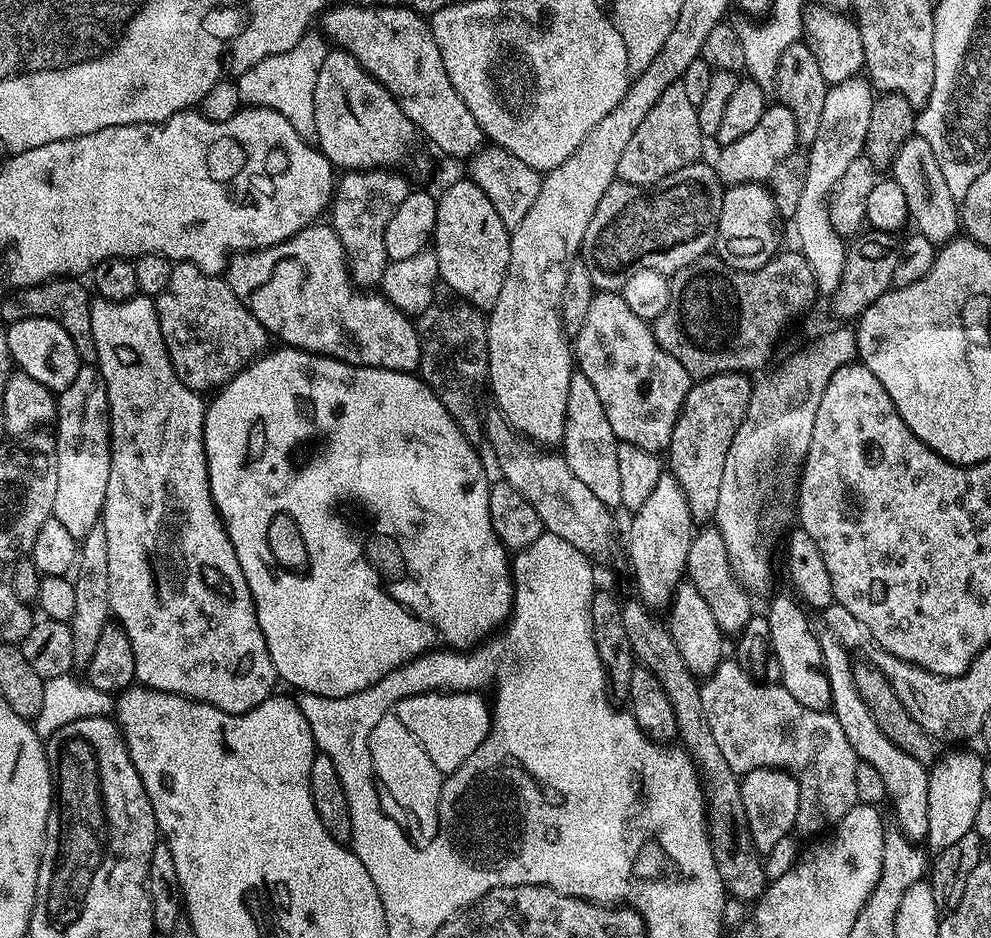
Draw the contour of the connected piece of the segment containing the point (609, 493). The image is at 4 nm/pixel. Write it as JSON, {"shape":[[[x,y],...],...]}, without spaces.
{"shape":[[[579,370],[573,371],[570,390],[566,394],[562,455],[570,470],[574,470],[575,476],[594,493],[598,502],[602,502],[610,510],[620,508],[622,489],[618,474],[618,441],[614,430],[610,430],[610,418],[606,418],[606,410],[602,410],[602,402],[598,399],[590,378],[586,378],[586,374]]]}

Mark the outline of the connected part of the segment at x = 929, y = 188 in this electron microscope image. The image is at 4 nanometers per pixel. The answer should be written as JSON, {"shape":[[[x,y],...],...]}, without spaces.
{"shape":[[[918,135],[909,136],[893,157],[890,170],[891,179],[896,180],[898,186],[902,186],[902,194],[906,194],[911,223],[916,223],[915,231],[937,246],[957,239],[961,231],[958,201],[950,194],[950,186],[946,186],[946,178],[942,178],[942,166],[938,166],[938,158],[934,158],[934,150],[930,150],[928,143]]]}

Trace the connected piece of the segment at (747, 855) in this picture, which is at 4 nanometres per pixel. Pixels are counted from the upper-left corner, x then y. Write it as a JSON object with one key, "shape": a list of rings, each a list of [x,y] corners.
{"shape":[[[639,598],[631,599],[625,599],[622,604],[622,623],[626,625],[626,638],[630,638],[635,663],[650,670],[654,678],[662,682],[666,698],[670,698],[670,706],[674,706],[679,743],[692,757],[696,775],[700,777],[704,790],[708,837],[725,893],[745,902],[755,902],[764,895],[770,881],[764,872],[762,854],[754,846],[754,838],[750,838],[746,806],[742,806],[741,777],[734,770],[730,770],[730,762],[722,758],[722,750],[718,750],[718,742],[714,742],[710,722],[702,710],[701,681],[692,673],[690,666],[686,666],[667,623],[661,617],[659,620],[656,617],[659,615],[654,614],[653,609],[647,608]]]}

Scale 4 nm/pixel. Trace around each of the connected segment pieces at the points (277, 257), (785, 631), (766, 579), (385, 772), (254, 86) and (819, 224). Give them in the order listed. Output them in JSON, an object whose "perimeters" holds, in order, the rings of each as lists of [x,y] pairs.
{"perimeters":[[[[317,222],[309,227],[304,228],[298,234],[294,234],[288,240],[278,242],[269,248],[260,248],[256,252],[242,252],[232,257],[228,261],[226,269],[226,279],[230,290],[234,290],[234,294],[238,298],[238,302],[242,302],[242,306],[246,306],[254,314],[254,318],[258,318],[258,322],[262,322],[262,326],[267,330],[269,337],[276,336],[281,345],[289,348],[301,348],[303,352],[313,352],[319,356],[329,356],[335,360],[341,360],[347,364],[353,364],[359,368],[385,368],[386,370],[394,370],[395,372],[415,373],[420,366],[420,339],[416,333],[415,323],[402,310],[398,310],[391,302],[376,290],[354,290],[352,277],[348,275],[348,260],[344,256],[342,250],[342,242],[338,238],[338,234],[327,223]]],[[[789,596],[774,597],[766,609],[770,622],[772,653],[776,655],[776,661],[780,667],[779,683],[783,684],[786,690],[790,690],[790,695],[797,702],[802,702],[802,706],[810,710],[826,712],[832,707],[832,699],[830,698],[830,678],[826,678],[820,649],[820,637],[815,631],[812,633],[812,624],[804,614],[805,609],[801,603]]],[[[848,326],[836,327],[840,328],[818,337],[801,356],[790,357],[777,372],[753,383],[744,421],[742,426],[738,426],[734,442],[730,442],[730,450],[726,454],[726,470],[722,470],[722,490],[718,490],[714,526],[726,541],[730,566],[738,582],[750,594],[764,592],[772,584],[772,540],[768,536],[774,535],[776,527],[784,520],[784,512],[776,504],[784,503],[786,496],[790,496],[793,491],[793,476],[800,470],[804,456],[808,453],[810,434],[814,434],[814,417],[818,415],[818,406],[822,406],[826,382],[834,378],[834,370],[857,359],[855,331]]],[[[395,711],[387,712],[381,721],[370,732],[370,756],[373,775],[383,791],[393,795],[403,809],[407,810],[409,817],[418,822],[418,832],[430,842],[437,834],[438,828],[438,802],[441,801],[441,786],[444,774],[440,772],[430,759],[425,748],[403,725]]],[[[310,30],[301,38],[298,46],[286,50],[286,54],[262,58],[258,66],[235,77],[236,92],[249,108],[265,108],[282,114],[282,118],[286,118],[290,126],[298,130],[303,140],[311,141],[316,135],[314,86],[318,86],[318,70],[322,70],[322,62],[326,62],[329,50],[329,41],[319,31]]],[[[853,78],[841,84],[831,85],[826,94],[826,103],[822,106],[822,122],[818,125],[818,138],[807,145],[808,165],[806,166],[806,190],[802,190],[802,198],[798,201],[798,210],[794,217],[796,224],[796,240],[798,251],[810,262],[810,270],[814,270],[816,291],[821,297],[830,298],[842,278],[842,266],[846,262],[846,240],[839,236],[832,225],[832,209],[830,197],[840,179],[846,174],[850,162],[858,158],[864,151],[867,126],[869,125],[871,106],[874,101],[874,89],[867,79]]]]}

